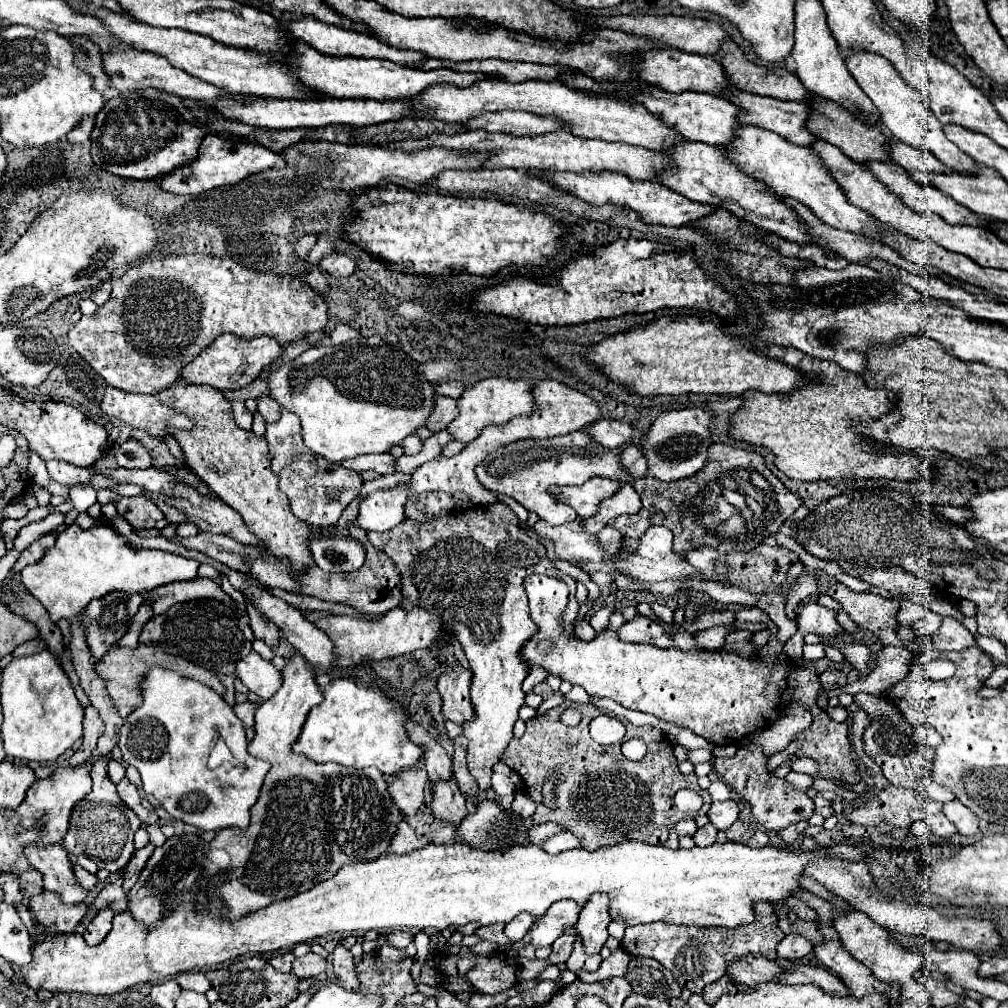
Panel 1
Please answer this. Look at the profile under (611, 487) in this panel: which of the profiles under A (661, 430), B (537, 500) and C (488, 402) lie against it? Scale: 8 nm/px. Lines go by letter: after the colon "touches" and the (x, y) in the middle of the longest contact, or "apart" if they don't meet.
A: apart
B: touches (577, 485)
C: apart

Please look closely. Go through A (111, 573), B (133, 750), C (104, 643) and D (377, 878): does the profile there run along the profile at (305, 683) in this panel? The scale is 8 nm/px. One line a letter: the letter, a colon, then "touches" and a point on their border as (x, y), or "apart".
A: apart
B: touches (257, 797)
C: apart
D: touches (284, 898)

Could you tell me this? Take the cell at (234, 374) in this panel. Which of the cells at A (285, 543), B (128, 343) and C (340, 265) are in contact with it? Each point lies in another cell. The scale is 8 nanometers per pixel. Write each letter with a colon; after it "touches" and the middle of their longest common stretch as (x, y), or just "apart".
A: touches (203, 384)
B: touches (253, 337)
C: apart

